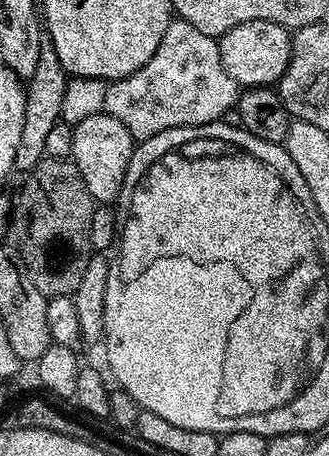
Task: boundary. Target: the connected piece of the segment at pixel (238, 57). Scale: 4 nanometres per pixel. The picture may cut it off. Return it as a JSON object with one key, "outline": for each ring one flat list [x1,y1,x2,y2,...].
{"outline":[[266,19,238,23,238,27,230,27,230,31,222,34,218,40,222,55,222,67,226,67,226,75,230,75,230,79,234,79,241,87,275,86,282,79,292,58,292,33,286,27,282,27,278,23,270,23]]}

